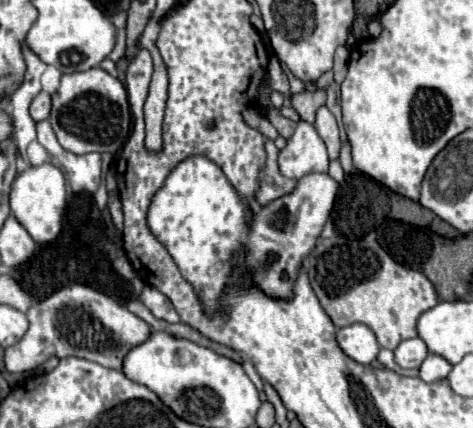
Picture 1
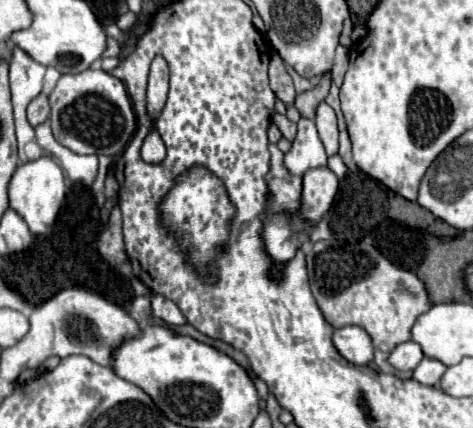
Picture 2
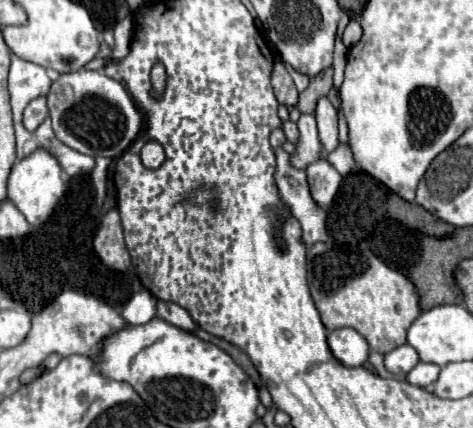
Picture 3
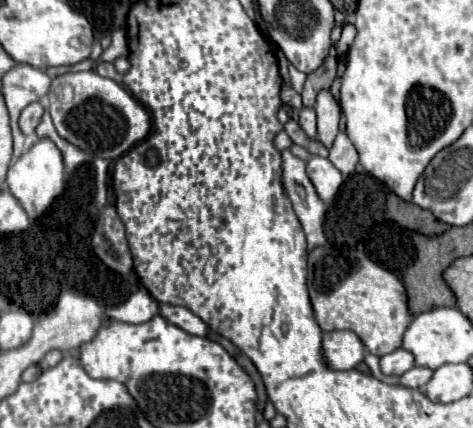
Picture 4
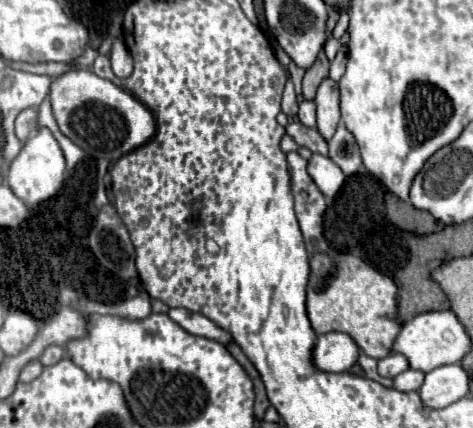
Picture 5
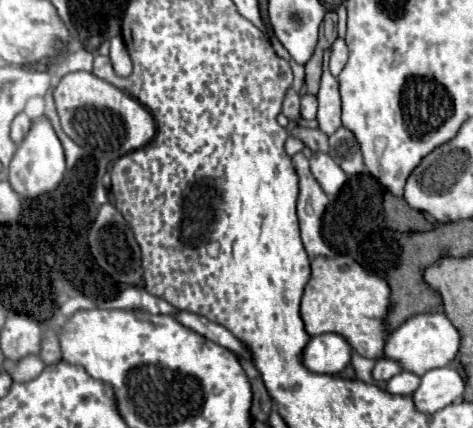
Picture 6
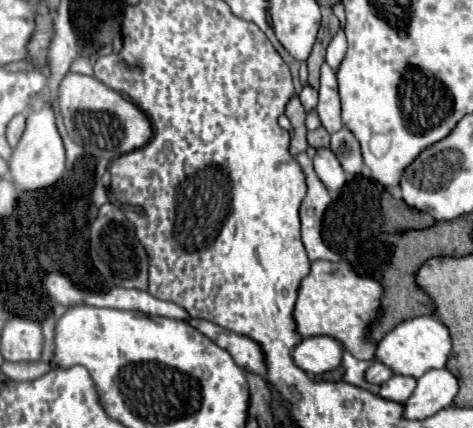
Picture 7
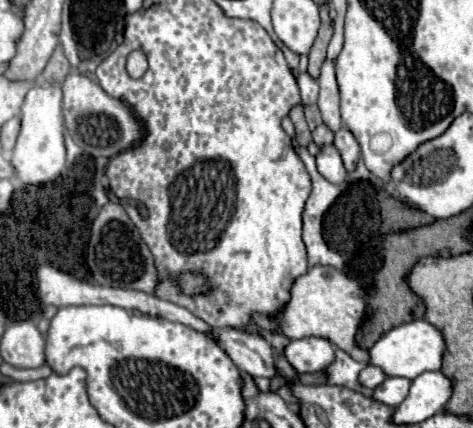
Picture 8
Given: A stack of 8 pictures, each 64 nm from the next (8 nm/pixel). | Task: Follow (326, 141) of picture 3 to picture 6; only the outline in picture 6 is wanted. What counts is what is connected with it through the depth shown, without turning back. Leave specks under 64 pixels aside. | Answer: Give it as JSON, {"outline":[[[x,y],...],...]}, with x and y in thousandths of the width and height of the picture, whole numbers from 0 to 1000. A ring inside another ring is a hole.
{"outline":[[[685,154],[677,210],[672,210],[672,299],[702,318],[719,299],[719,215],[715,187],[698,173],[693,154]]]}

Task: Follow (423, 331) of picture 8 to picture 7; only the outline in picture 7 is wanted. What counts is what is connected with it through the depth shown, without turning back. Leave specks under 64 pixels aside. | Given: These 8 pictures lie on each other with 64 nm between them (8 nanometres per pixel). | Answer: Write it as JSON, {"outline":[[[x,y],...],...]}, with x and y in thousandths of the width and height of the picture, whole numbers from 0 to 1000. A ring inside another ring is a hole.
{"outline":[[[884,738],[841,757],[816,790],[803,794],[795,818],[795,841],[825,855],[837,874],[888,883],[909,860],[939,860],[956,827],[956,785],[947,762],[930,752],[922,738]]]}

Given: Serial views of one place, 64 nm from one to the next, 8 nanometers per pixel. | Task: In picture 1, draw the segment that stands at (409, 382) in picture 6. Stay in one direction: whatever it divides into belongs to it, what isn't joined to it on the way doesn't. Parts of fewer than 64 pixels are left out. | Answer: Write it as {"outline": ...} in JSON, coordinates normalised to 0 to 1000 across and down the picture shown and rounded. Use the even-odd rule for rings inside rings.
{"outline":[[[909,827],[888,855],[888,883],[901,893],[922,893],[930,883],[943,883],[951,864],[956,864],[956,850],[947,850],[947,841],[939,841],[934,832]]]}

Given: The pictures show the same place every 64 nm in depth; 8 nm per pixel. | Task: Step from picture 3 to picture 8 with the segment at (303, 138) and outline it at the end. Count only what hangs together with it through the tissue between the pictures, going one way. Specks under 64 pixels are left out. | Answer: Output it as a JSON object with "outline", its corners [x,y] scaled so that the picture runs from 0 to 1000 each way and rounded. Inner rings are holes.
{"outline":[[[634,173],[630,206],[634,206],[634,224],[638,224],[643,248],[668,243],[668,234],[672,234],[672,192],[664,182],[655,182],[651,173]]]}

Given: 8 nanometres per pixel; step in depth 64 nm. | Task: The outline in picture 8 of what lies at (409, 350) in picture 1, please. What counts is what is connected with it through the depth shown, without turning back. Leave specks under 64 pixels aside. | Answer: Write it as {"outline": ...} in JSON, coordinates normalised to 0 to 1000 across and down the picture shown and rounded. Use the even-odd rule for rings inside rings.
{"outline":[[[778,850],[765,869],[761,869],[761,897],[774,907],[795,907],[799,897],[808,897],[816,888],[816,874],[808,860],[795,860],[786,850]]]}

